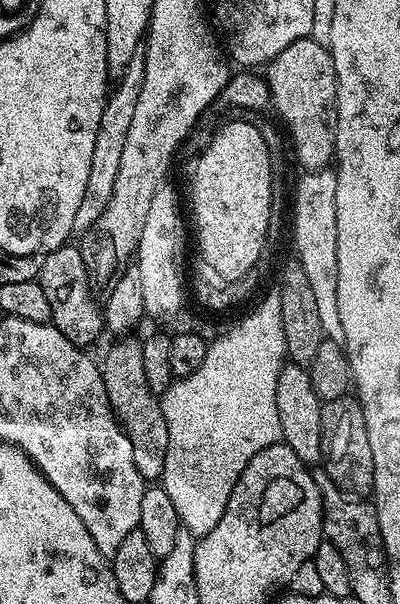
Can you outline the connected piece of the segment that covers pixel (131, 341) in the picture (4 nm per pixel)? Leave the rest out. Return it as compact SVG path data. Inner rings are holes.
M121 336L114 342L117 343L106 352L105 359L100 359L99 362L103 384L107 388L107 400L117 421L125 430L127 440L131 440L135 468L139 468L139 476L146 480L157 480L165 470L169 447L167 420L163 416L161 400L151 392L147 384L147 375L143 373L141 338Z

